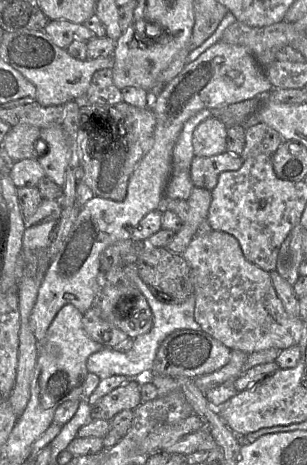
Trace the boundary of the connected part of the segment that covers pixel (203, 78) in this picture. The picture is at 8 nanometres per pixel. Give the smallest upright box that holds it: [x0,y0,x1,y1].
[30,41,273,355]

